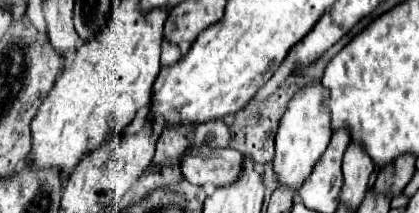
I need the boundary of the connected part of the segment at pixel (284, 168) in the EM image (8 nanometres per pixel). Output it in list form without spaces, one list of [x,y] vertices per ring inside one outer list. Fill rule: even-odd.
[[[310,84],[302,92],[290,100],[286,114],[280,120],[280,128],[276,134],[276,154],[274,154],[274,172],[278,178],[278,188],[288,188],[294,194],[300,192],[312,168],[322,158],[324,150],[330,144],[332,130],[328,128],[328,110],[324,108],[324,86]]]

